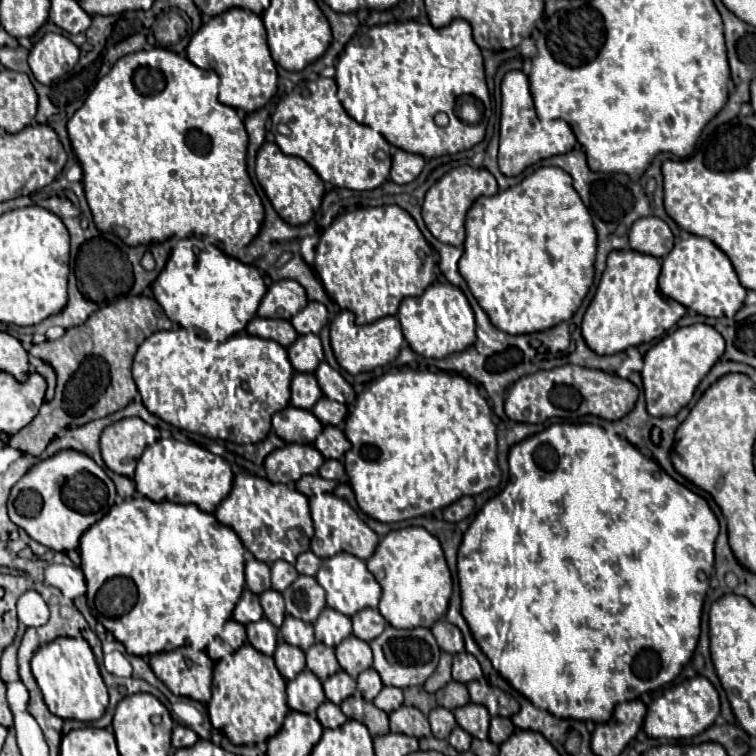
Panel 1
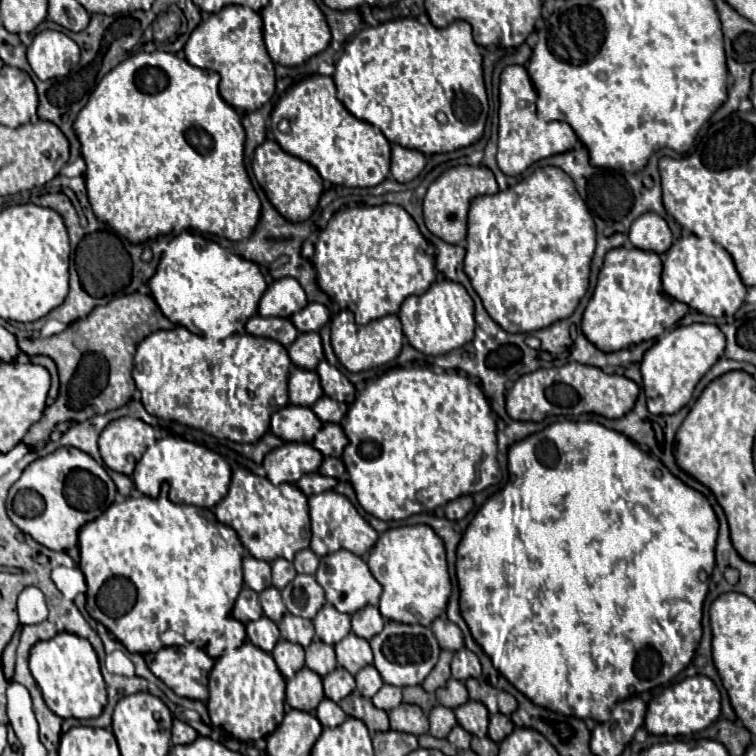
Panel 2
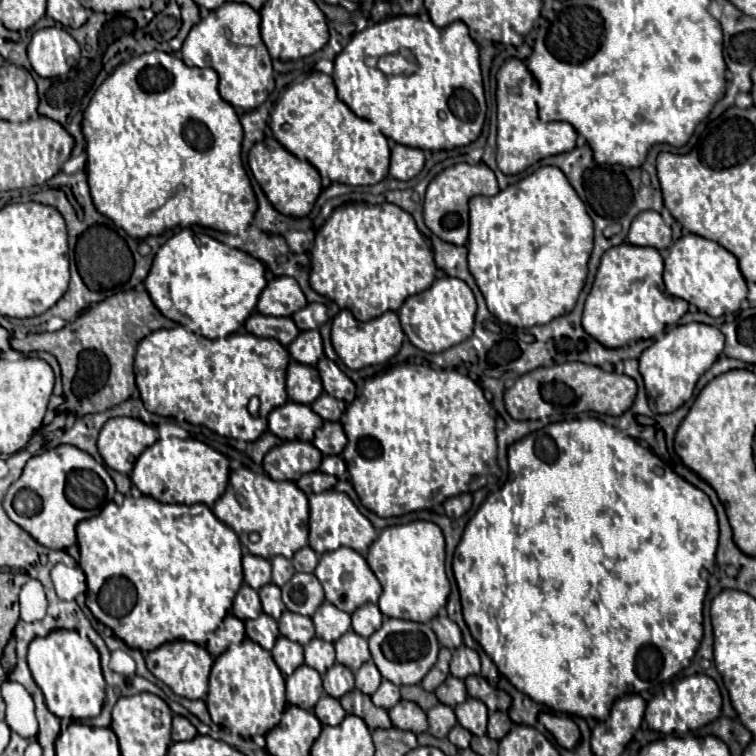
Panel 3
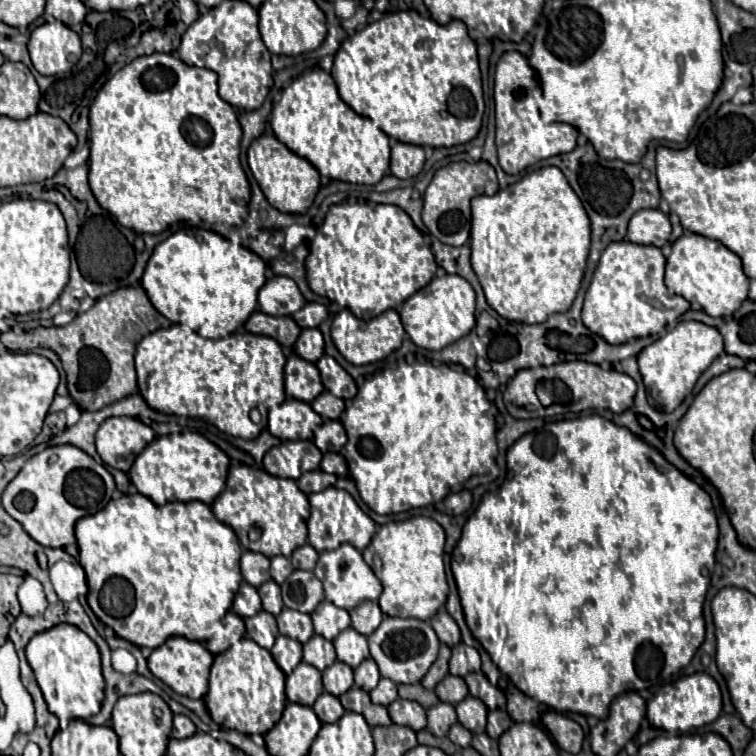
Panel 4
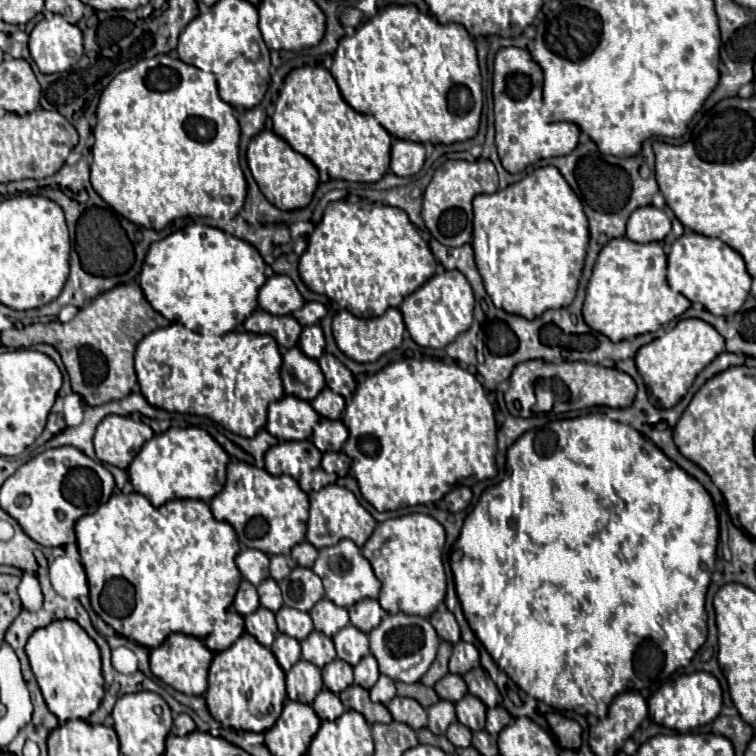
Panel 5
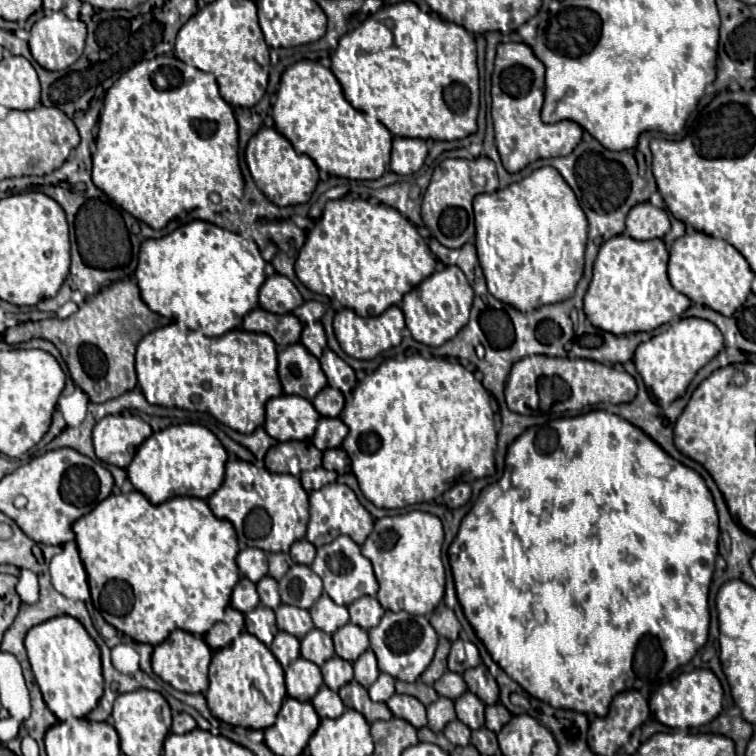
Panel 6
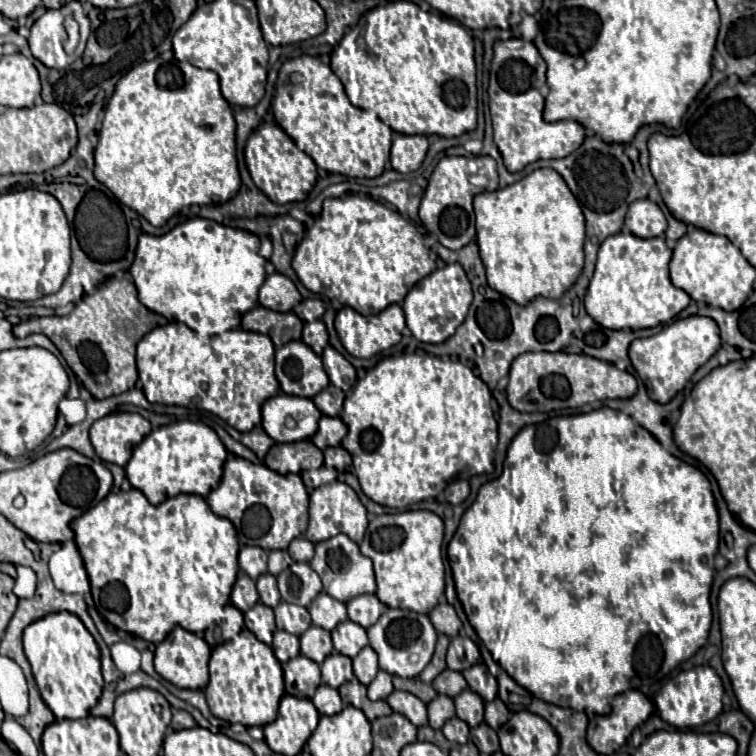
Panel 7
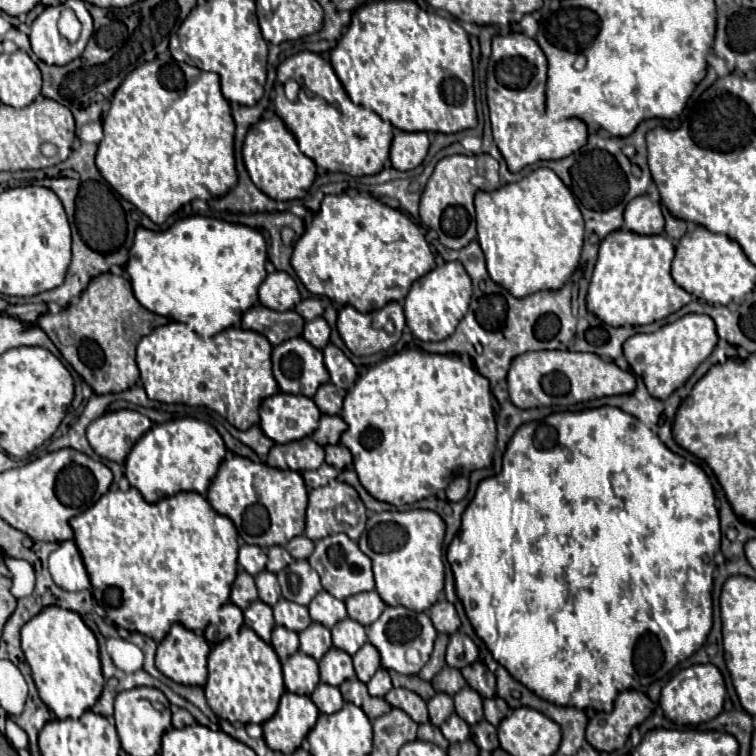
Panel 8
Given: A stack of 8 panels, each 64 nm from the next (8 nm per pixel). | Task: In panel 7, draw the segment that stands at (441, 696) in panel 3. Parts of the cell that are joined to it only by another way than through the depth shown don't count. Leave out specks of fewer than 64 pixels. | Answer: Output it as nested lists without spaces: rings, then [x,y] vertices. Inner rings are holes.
[[[446,668],[444,672],[440,672],[440,676],[436,676],[436,680],[432,682],[432,686],[436,688],[438,694],[446,694],[446,696],[458,696],[468,684],[464,680],[464,676],[460,672],[452,672],[450,668]]]

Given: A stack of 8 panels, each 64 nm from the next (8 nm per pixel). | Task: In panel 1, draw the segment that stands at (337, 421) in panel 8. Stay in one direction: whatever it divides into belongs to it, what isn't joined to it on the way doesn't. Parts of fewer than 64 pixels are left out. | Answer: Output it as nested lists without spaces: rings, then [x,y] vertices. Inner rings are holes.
[[[324,426],[322,434],[314,442],[314,448],[320,450],[324,458],[342,460],[344,452],[350,448],[350,442],[338,426]]]

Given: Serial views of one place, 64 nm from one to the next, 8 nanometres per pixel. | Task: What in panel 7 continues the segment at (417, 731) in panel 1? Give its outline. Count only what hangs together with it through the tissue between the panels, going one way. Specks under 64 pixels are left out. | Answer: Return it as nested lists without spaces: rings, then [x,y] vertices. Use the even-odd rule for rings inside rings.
[[[394,690],[386,702],[392,706],[394,712],[400,712],[404,714],[412,724],[416,726],[424,726],[428,724],[428,716],[426,716],[426,704],[416,698],[414,694],[410,692],[402,692],[402,690]]]

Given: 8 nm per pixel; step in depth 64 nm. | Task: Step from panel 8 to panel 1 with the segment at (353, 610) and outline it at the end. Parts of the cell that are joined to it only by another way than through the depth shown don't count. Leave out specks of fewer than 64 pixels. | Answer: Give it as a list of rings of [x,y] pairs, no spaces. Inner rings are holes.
[[[364,608],[364,610],[356,612],[356,616],[352,616],[352,624],[354,624],[352,634],[366,642],[380,636],[380,632],[384,632],[384,628],[386,628],[386,620],[374,608]]]

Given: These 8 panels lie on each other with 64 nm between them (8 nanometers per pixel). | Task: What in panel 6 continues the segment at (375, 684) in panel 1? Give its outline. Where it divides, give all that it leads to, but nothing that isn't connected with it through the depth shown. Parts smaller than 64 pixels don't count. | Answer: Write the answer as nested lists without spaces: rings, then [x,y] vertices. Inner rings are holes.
[[[372,650],[360,654],[360,658],[352,664],[354,666],[354,678],[356,682],[360,682],[362,686],[370,686],[372,682],[376,682],[380,670],[378,670],[378,664],[376,664],[376,656]]]

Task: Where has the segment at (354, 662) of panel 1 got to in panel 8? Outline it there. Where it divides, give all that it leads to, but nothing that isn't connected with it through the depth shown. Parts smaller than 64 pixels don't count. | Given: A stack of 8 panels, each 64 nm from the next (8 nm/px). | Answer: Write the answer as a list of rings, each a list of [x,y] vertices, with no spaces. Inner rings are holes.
[[[344,618],[332,626],[332,640],[336,648],[352,656],[366,642],[366,628],[352,618]]]

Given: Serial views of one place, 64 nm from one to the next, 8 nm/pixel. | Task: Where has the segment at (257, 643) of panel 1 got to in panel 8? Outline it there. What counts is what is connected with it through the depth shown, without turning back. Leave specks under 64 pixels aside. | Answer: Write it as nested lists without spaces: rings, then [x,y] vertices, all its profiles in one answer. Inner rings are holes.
[[[254,600],[244,610],[244,624],[250,626],[264,642],[270,642],[270,632],[274,628],[272,608],[268,604],[264,604],[262,600]]]

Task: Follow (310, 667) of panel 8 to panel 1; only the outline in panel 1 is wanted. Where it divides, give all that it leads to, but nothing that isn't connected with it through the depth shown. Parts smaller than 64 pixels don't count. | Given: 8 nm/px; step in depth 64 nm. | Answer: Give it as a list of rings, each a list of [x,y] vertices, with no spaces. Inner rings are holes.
[[[304,670],[300,672],[300,676],[290,680],[286,686],[286,694],[288,694],[288,706],[296,712],[314,714],[316,708],[326,700],[320,678],[310,670]]]

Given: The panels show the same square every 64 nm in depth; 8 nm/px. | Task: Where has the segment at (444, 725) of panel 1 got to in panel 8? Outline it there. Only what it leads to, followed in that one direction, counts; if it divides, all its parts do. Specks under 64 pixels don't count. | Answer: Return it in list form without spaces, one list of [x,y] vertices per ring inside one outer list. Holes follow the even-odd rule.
[[[438,692],[432,700],[428,700],[428,712],[430,712],[430,722],[434,726],[440,726],[454,712],[452,696],[448,696],[444,692]]]

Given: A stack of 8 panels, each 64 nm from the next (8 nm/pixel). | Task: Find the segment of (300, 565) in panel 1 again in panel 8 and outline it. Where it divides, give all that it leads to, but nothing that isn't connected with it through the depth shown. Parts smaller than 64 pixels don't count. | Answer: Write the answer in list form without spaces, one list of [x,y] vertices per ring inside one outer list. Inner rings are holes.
[[[300,534],[300,536],[294,536],[294,538],[286,544],[286,550],[288,550],[290,556],[296,558],[296,560],[308,558],[308,556],[312,554],[312,550],[314,550],[314,542],[308,540],[304,534]]]

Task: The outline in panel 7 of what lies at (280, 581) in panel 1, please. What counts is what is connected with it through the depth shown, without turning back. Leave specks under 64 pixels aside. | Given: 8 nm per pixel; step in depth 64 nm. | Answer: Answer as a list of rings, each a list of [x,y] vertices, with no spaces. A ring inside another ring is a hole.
[[[270,550],[270,554],[268,554],[268,572],[278,576],[288,564],[290,564],[290,560],[286,558],[284,550]]]

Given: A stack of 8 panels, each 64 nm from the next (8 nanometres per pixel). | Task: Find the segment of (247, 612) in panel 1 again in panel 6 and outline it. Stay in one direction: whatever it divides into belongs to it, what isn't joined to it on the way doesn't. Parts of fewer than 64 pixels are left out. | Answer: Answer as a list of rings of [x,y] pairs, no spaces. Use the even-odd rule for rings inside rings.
[[[246,576],[240,578],[240,582],[236,584],[234,592],[232,592],[232,606],[240,612],[250,612],[252,608],[258,606],[258,592],[256,592],[256,584],[250,582]]]

